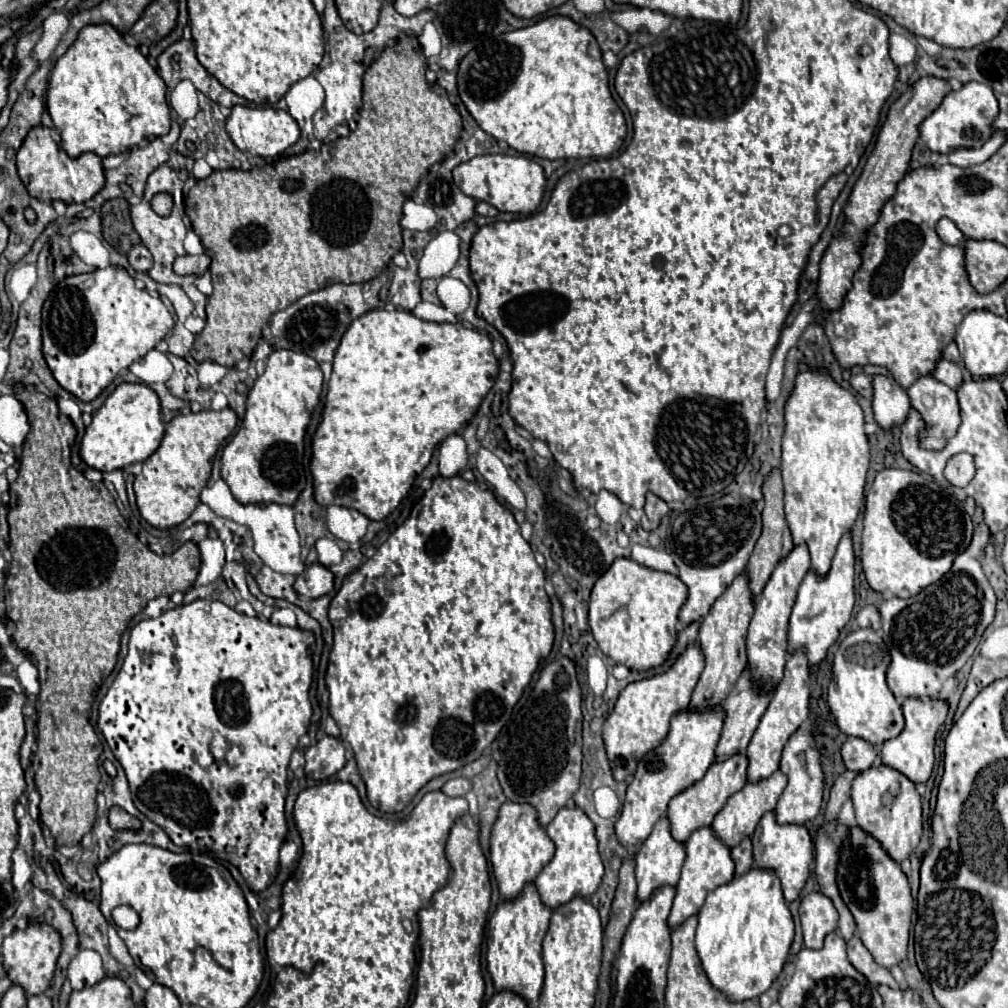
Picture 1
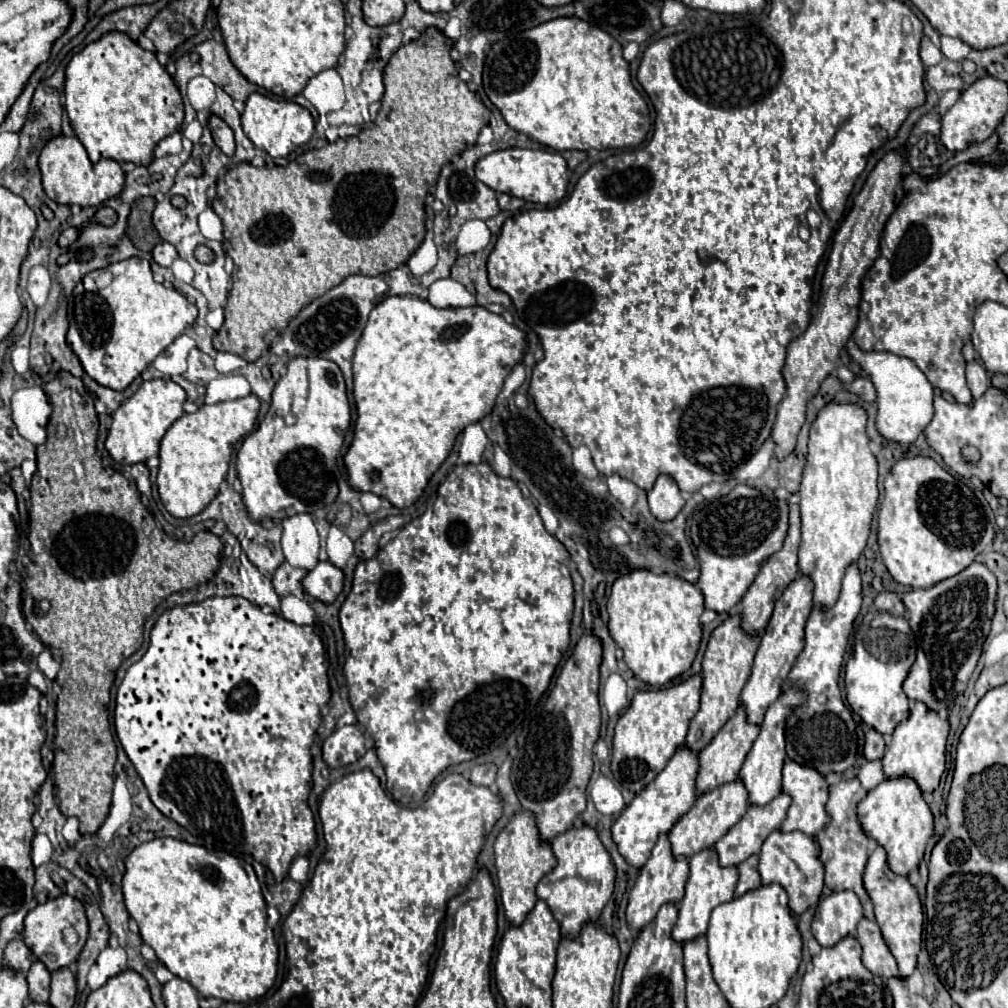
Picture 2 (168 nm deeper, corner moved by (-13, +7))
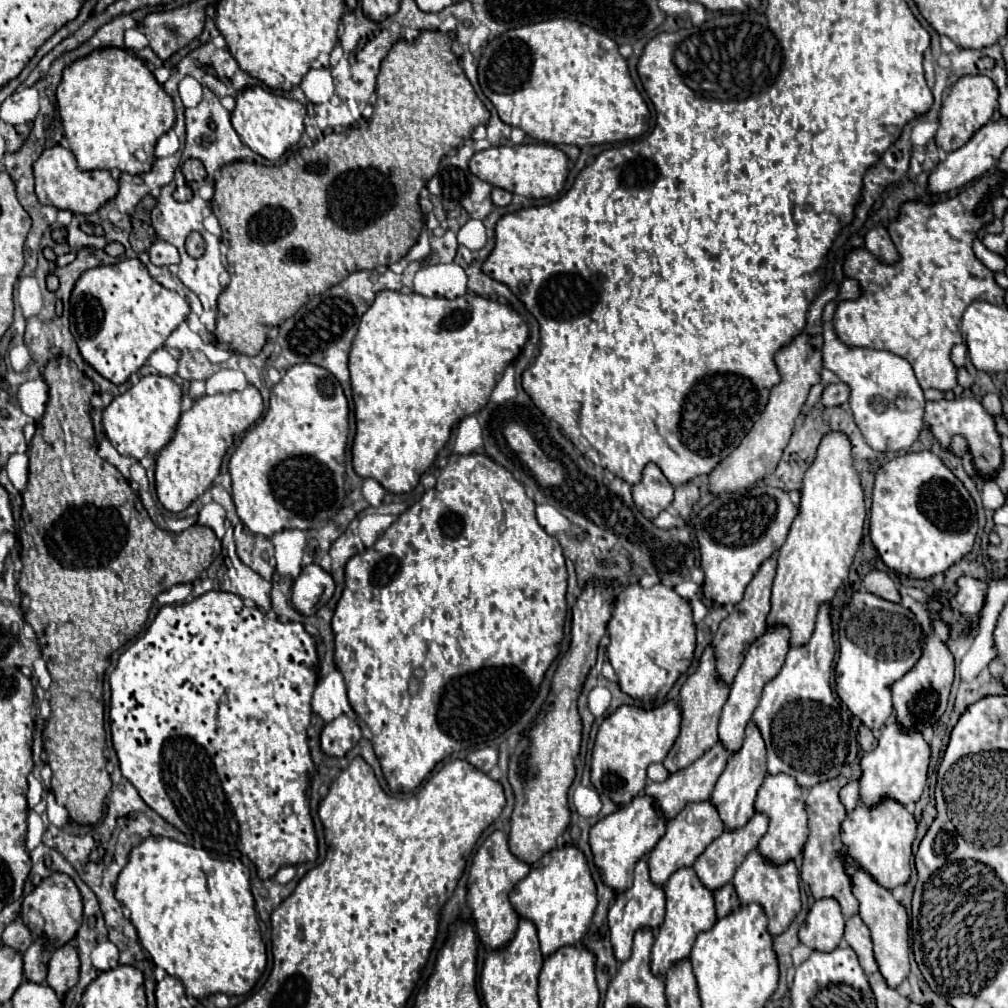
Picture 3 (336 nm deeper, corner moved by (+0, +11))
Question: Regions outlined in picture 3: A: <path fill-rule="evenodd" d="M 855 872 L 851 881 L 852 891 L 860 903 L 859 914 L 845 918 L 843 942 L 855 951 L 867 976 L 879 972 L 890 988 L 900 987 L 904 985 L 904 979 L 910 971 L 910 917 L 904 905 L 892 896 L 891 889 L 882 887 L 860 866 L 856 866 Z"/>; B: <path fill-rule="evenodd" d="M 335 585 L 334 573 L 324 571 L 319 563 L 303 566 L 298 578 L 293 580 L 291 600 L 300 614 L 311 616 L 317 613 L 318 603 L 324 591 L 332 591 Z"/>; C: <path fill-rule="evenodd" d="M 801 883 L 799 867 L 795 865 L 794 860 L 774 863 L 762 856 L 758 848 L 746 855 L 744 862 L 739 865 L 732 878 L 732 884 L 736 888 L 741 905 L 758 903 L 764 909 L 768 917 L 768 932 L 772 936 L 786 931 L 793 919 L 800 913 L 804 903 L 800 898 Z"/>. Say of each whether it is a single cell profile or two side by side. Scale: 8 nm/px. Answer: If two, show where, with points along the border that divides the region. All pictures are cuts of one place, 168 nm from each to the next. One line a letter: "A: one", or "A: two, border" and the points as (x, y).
A: two, border (859, 914), (869, 930), (873, 957), (879, 971)
B: one
C: one

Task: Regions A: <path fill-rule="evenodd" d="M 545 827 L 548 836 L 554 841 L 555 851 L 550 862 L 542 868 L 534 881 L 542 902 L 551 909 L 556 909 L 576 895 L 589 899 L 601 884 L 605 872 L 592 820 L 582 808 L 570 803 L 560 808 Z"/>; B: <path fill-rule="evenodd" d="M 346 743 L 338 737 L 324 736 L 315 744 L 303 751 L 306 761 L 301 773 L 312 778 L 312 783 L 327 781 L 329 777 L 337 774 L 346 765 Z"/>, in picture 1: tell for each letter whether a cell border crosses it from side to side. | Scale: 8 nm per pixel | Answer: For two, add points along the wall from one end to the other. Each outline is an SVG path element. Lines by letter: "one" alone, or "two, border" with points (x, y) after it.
A: one
B: one

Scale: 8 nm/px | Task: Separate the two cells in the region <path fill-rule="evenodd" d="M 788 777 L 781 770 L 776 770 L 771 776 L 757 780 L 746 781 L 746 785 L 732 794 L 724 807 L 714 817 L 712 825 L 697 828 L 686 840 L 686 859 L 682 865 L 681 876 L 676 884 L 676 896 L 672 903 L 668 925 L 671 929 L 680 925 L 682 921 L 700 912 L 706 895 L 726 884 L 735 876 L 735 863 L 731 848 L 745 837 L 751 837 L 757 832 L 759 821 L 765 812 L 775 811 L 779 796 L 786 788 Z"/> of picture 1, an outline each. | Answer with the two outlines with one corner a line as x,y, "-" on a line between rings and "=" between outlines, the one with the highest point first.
779,769
771,776
757,780
757,782
746,781
746,785
732,794
724,807
716,813
711,826
728,847
738,845
743,838
751,837
753,833
757,832
757,825
765,812
775,811
779,796
786,788
787,782
788,777
=
703,826
694,830
686,840
685,848
686,859
675,887
676,896
668,917
668,925
671,929
680,925
686,918
697,915
705,902
706,895
718,888
718,885
726,884
726,881
732,880
735,876
735,863
731,848
718,836
713,826

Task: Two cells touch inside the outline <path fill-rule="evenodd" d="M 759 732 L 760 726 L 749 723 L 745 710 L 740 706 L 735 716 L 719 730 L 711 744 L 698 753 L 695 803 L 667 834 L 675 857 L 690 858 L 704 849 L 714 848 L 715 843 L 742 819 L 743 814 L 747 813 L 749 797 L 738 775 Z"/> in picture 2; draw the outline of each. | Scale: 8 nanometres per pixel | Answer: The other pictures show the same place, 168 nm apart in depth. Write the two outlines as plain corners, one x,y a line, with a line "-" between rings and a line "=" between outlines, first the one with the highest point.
738,707
735,716
731,717
724,727
719,730
711,744
698,753
698,771
695,776
695,795
700,797
714,789
732,783
738,779
739,771
760,732
759,725
752,725
747,721
745,710
=
740,779
696,797
691,810
685,813
667,834
673,855
690,858
704,849
714,848
715,843
742,819
743,814
747,813
748,800
747,789

